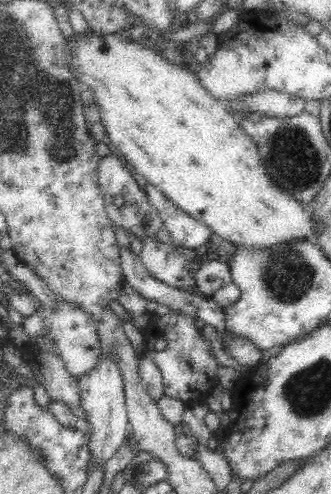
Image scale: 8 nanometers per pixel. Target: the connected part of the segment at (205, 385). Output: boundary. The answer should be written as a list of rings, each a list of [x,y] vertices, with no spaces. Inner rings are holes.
[[[170,310],[160,316],[152,315],[146,326],[143,356],[151,358],[161,372],[165,396],[180,400],[185,408],[204,403],[212,390],[218,386],[216,370],[219,367],[210,351],[210,344],[200,332],[200,323],[192,315],[182,315]]]

